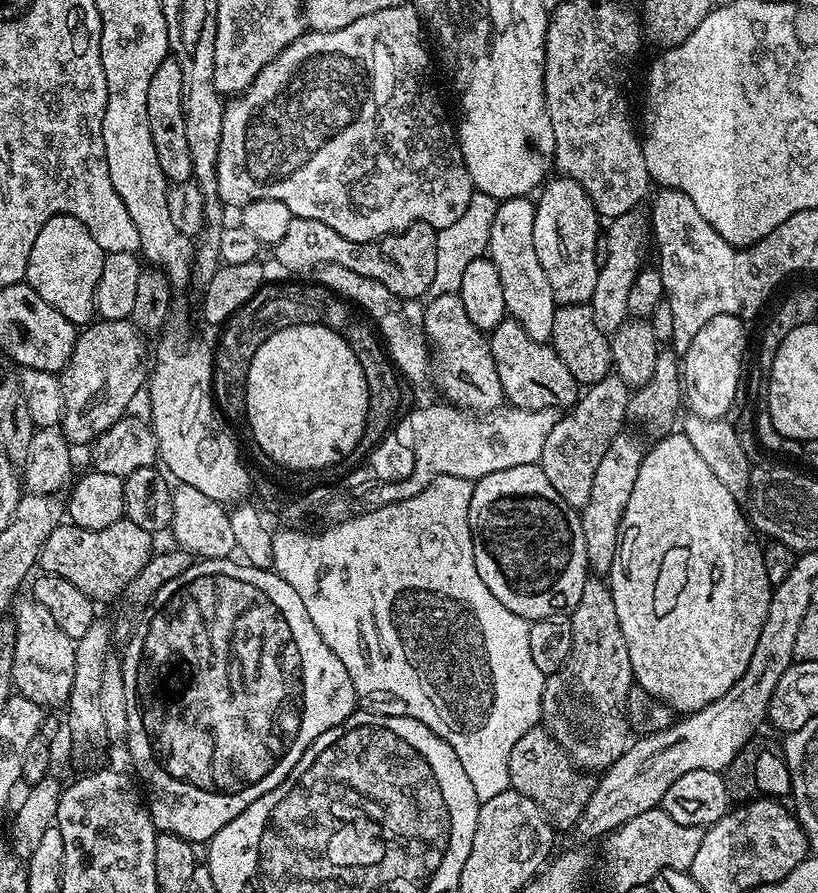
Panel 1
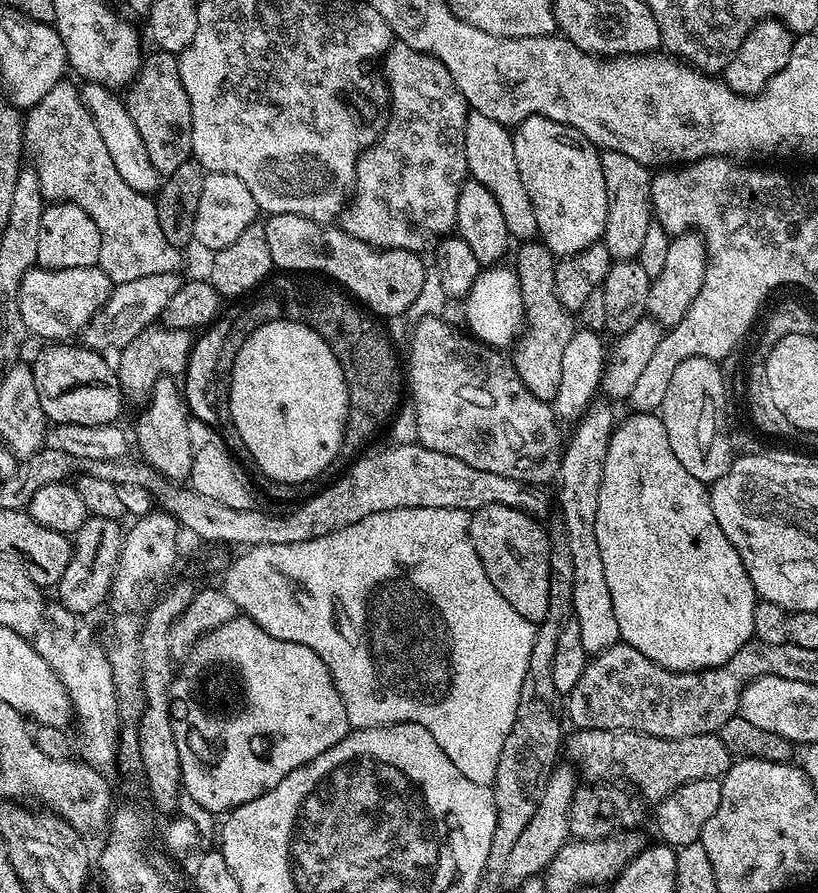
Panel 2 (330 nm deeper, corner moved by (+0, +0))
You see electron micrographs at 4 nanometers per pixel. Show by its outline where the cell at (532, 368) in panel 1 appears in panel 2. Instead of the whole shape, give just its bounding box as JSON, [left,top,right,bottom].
[510,238,574,402]

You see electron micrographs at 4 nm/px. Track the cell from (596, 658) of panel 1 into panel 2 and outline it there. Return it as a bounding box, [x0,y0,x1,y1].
[558,402,620,654]

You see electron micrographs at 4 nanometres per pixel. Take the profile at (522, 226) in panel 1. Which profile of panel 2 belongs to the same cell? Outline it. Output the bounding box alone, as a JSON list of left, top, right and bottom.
[464,111,538,242]

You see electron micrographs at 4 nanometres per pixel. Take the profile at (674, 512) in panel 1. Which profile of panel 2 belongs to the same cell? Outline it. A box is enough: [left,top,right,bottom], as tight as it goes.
[596,412,756,672]

